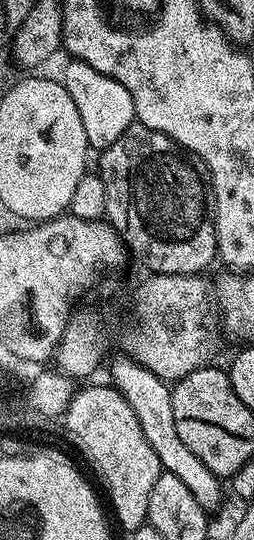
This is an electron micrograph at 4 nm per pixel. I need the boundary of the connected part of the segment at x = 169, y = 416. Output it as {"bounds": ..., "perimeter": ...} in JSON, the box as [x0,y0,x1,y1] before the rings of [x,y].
{"bounds":[110,355,224,511],"perimeter":[[[128,355],[113,359],[110,381],[115,389],[124,396],[126,403],[130,403],[130,411],[134,411],[134,415],[138,415],[138,424],[142,426],[142,435],[146,435],[146,443],[150,443],[150,447],[154,447],[154,455],[158,455],[161,470],[175,475],[181,483],[186,483],[186,488],[194,494],[194,500],[198,502],[198,507],[202,507],[206,511],[218,508],[220,500],[224,497],[223,491],[220,490],[221,478],[216,477],[214,471],[210,471],[210,467],[206,467],[206,463],[202,463],[202,459],[198,459],[198,455],[194,455],[194,451],[190,451],[190,447],[186,447],[186,443],[182,443],[182,438],[178,436],[178,426],[174,424],[174,403],[169,382],[158,379],[158,375],[154,375],[154,371],[150,371],[145,365],[139,365]]]}

